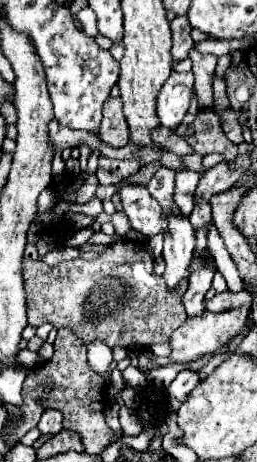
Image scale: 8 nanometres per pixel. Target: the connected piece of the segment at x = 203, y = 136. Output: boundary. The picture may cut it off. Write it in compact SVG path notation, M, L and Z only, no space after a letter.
M200 110L194 122L188 126L184 138L194 148L194 152L200 152L200 154L220 152L222 156L226 156L226 164L234 162L238 154L238 146L226 140L220 128L220 120L218 116L214 116L214 112Z

